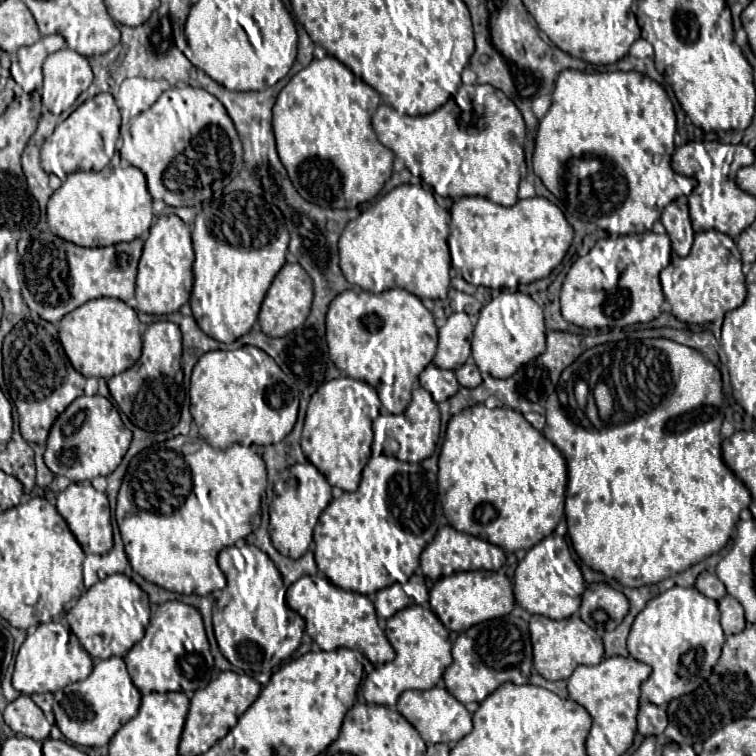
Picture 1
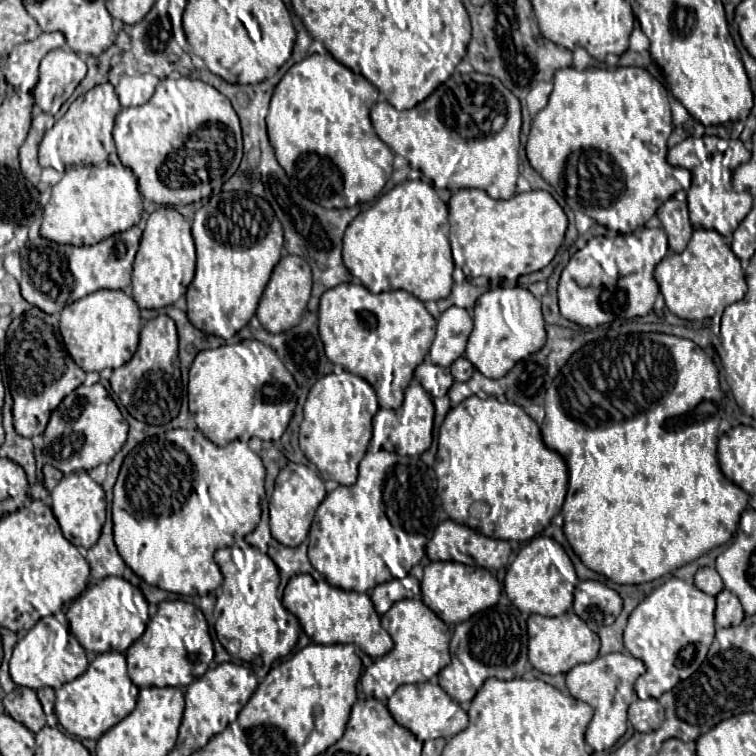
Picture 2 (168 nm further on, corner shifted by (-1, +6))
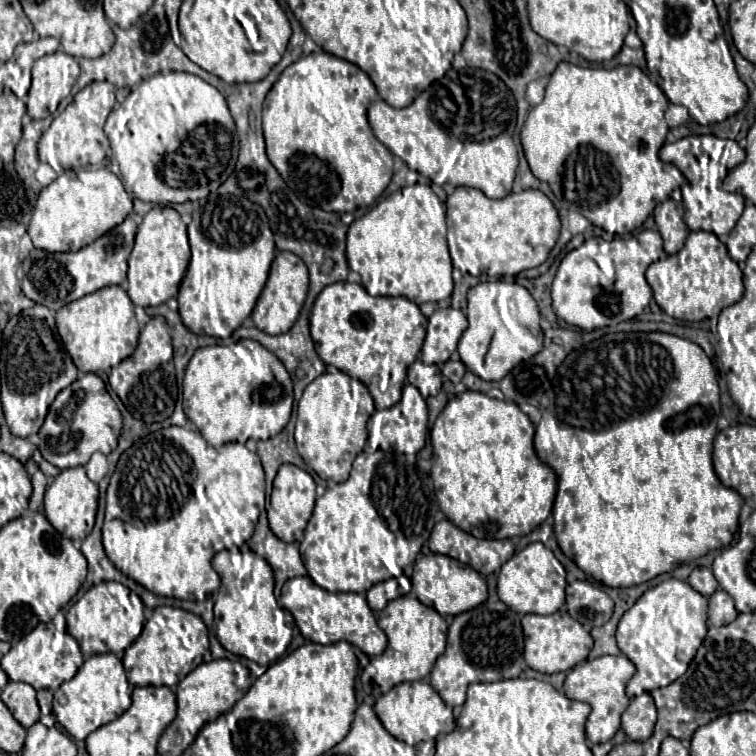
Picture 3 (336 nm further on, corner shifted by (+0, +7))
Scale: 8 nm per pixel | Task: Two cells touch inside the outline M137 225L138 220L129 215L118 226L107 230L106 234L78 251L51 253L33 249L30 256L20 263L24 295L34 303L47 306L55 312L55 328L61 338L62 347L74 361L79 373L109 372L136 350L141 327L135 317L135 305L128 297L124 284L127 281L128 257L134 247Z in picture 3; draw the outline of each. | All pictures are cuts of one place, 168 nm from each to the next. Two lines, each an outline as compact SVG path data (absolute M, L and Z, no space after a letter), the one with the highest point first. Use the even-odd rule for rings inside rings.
M129 215L118 226L94 239L78 251L51 253L33 249L30 256L21 261L20 278L24 295L34 303L47 306L53 312L69 302L79 300L86 294L101 288L121 285L127 281L128 257L132 253L138 220Z
M112 285L96 290L55 311L56 329L62 347L74 361L79 373L109 372L136 350L141 327L136 320L135 305L128 297L126 288Z

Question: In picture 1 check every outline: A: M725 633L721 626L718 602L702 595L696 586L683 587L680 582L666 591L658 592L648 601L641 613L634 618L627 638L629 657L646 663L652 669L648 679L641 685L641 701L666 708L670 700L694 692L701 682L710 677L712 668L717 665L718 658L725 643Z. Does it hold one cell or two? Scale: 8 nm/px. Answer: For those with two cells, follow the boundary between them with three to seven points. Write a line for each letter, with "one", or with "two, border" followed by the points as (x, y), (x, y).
A: one

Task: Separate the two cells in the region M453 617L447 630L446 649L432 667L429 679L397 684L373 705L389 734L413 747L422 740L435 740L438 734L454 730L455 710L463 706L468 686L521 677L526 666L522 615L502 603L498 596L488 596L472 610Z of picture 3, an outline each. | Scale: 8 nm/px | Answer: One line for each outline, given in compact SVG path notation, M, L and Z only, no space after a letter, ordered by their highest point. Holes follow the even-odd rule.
M488 596L472 610L453 617L447 630L446 649L432 667L428 681L446 706L456 710L463 706L471 684L521 677L526 665L522 615L502 603L498 596Z
M428 680L397 684L390 691L380 695L373 708L382 726L393 738L413 747L422 740L435 740L438 734L447 734L454 730L455 710L446 706Z

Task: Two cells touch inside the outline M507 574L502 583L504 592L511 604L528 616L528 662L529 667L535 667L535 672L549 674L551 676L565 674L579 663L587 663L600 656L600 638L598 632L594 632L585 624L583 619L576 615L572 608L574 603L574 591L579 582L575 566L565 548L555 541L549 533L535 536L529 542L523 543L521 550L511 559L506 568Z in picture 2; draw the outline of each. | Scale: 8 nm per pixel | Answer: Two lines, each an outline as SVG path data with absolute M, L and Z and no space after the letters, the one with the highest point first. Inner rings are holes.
M549 533L540 534L523 543L506 571L502 583L504 592L511 604L515 604L522 613L558 617L572 608L575 587L579 582L575 566L565 548L550 537Z
M573 608L558 617L546 617L539 614L528 614L528 662L535 667L535 672L551 676L565 674L579 663L587 663L600 656L600 638L576 615Z

